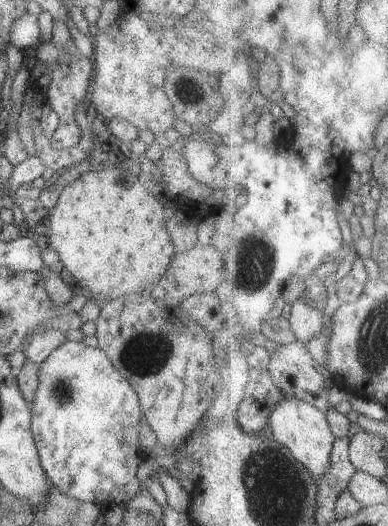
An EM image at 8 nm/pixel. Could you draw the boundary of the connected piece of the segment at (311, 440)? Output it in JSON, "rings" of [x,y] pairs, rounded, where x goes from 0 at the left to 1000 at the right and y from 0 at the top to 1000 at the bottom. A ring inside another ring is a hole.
{"rings":[[[735,755],[698,793],[693,817],[709,823],[709,837],[719,838],[719,844],[740,846],[758,869],[776,876],[820,913],[827,913],[853,894],[858,846],[869,838],[848,800],[845,785],[799,764],[765,755]]]}

